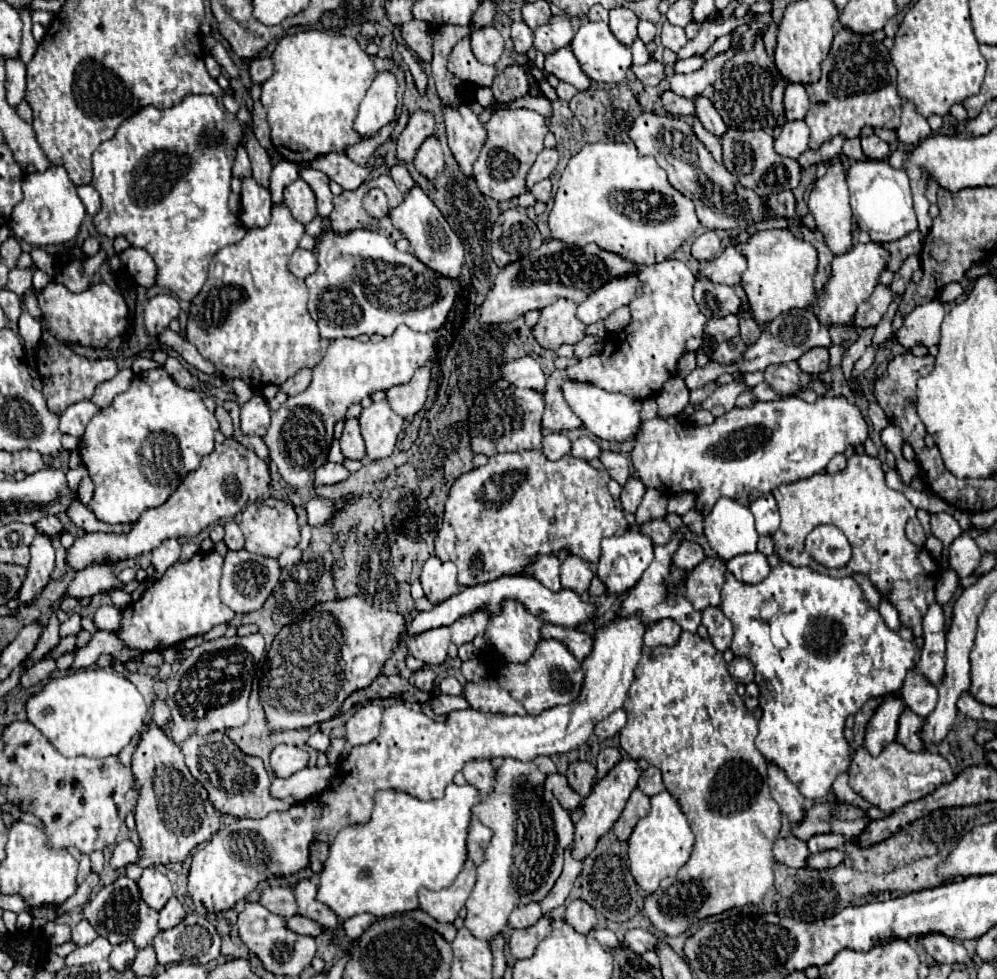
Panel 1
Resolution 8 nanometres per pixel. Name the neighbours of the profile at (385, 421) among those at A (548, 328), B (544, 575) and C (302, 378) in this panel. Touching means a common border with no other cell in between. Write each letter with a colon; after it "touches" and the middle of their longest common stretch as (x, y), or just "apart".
A: apart
B: apart
C: apart

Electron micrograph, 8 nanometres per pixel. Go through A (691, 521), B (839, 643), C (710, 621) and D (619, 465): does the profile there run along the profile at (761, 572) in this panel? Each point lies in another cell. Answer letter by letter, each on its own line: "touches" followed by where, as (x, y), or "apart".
A: apart
B: touches (746, 581)
C: apart
D: apart

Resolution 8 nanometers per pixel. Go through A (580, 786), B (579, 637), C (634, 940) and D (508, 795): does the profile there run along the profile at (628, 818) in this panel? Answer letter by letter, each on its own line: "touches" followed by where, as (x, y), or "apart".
A: apart
B: apart
C: apart
D: apart

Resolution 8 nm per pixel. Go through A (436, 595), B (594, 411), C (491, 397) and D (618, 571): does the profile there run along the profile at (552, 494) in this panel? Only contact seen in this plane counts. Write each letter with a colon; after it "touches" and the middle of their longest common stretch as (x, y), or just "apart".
A: touches (453, 563)
B: apart
C: touches (516, 451)
D: touches (608, 537)

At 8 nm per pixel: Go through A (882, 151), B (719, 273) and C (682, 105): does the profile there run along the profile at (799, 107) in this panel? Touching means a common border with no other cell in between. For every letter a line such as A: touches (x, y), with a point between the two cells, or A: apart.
A: apart
B: apart
C: apart

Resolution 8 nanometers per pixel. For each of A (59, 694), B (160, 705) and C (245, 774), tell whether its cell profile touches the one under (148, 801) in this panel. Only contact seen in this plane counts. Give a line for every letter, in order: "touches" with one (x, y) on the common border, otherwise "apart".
A: touches (141, 728)
B: touches (158, 725)
C: touches (198, 781)

